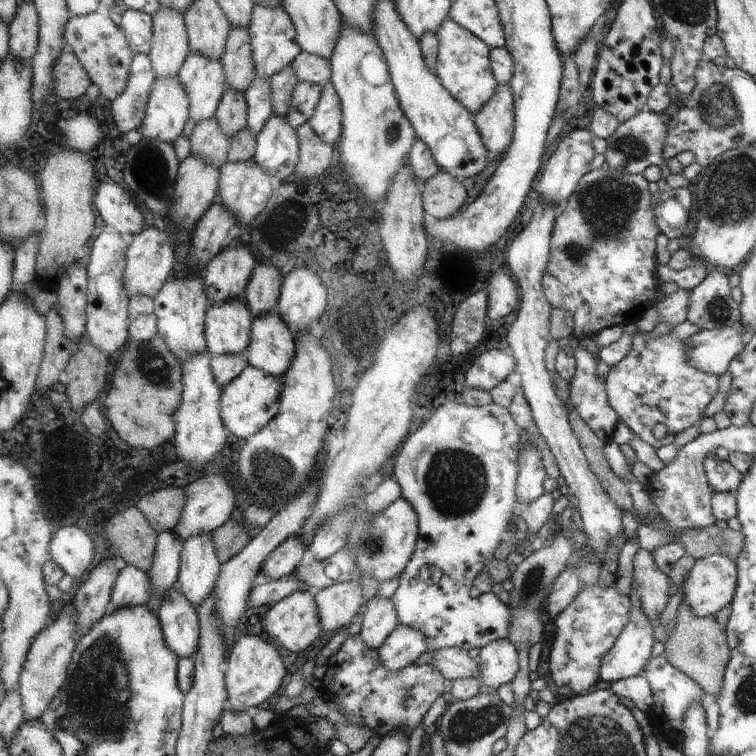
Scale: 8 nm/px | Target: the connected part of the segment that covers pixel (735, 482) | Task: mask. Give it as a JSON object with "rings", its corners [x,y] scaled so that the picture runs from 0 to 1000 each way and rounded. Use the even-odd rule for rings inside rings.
{"rings":[[[943,602],[929,608],[929,618],[934,627],[934,636],[938,639],[943,652],[975,648],[981,627],[978,627],[962,610]]]}

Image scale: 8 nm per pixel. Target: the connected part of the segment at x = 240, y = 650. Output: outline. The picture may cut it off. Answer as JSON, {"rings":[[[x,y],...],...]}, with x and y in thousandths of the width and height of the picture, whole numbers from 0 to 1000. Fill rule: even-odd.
{"rings":[[[327,837],[319,840],[308,852],[308,857],[298,877],[299,909],[302,913],[303,931],[312,940],[335,943],[339,934],[356,926],[377,902],[380,881],[374,876],[369,857],[364,857],[348,841]]]}

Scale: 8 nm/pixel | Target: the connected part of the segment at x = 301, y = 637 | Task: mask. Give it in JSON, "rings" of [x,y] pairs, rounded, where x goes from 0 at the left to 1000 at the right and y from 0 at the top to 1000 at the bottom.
{"rings":[[[390,782],[390,786],[384,786],[372,796],[362,799],[345,821],[344,832],[352,835],[356,844],[364,844],[370,854],[385,862],[406,860],[414,849],[422,847],[429,839],[429,828],[423,819],[423,807],[418,798],[415,782]]]}

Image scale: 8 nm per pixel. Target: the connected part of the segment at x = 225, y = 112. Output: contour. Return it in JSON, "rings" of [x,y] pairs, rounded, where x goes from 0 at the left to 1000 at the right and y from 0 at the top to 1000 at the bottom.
{"rings":[[[302,115],[294,127],[286,155],[296,173],[306,180],[328,167],[328,148],[325,123]]]}

